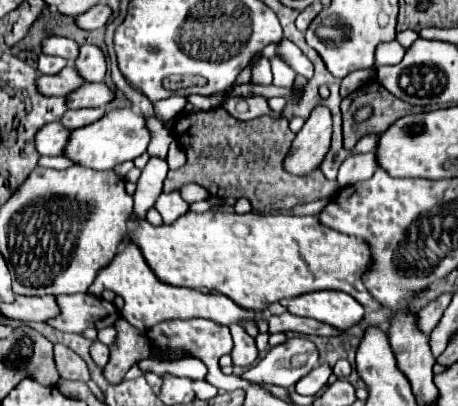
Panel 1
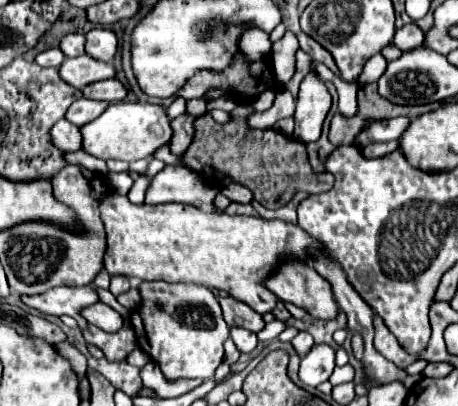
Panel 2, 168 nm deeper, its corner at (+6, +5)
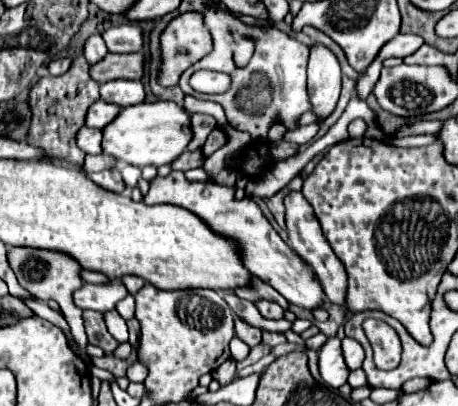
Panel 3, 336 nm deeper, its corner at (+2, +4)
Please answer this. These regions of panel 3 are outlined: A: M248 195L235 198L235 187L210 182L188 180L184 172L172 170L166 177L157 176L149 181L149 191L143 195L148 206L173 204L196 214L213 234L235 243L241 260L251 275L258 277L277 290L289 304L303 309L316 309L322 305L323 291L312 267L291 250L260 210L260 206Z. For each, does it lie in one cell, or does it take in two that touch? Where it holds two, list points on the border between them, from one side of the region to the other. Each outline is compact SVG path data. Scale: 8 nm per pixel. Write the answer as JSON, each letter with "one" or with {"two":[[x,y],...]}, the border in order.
{"A":"one"}

